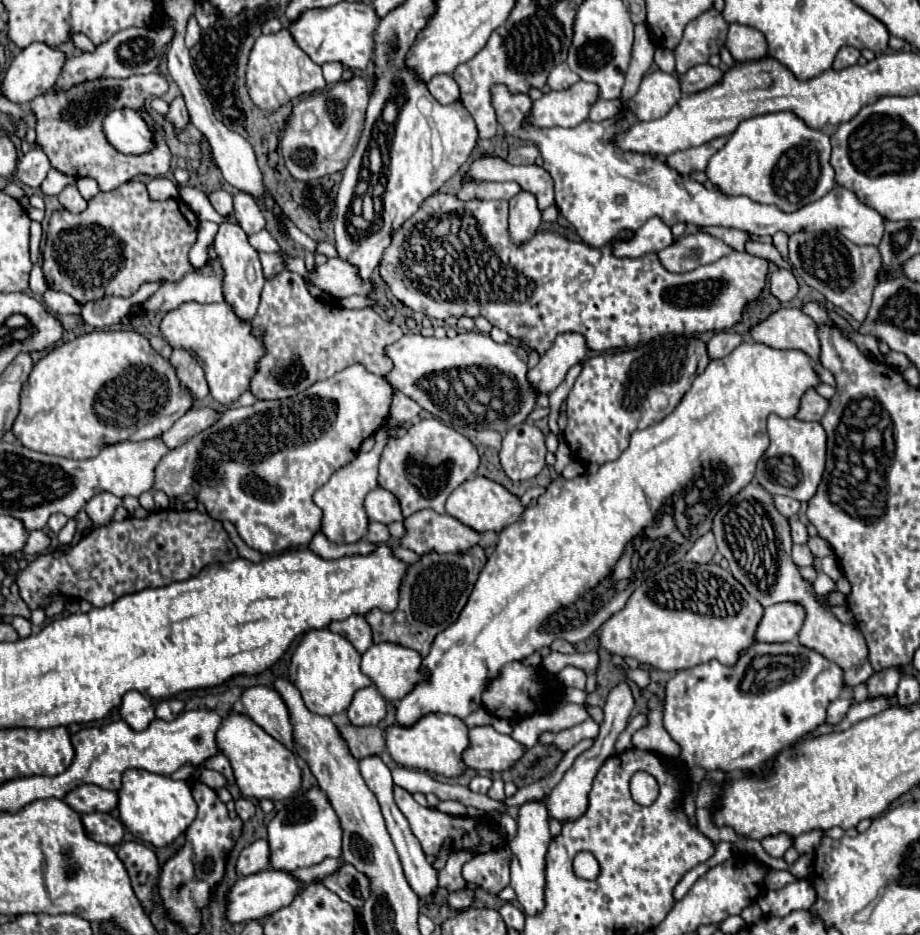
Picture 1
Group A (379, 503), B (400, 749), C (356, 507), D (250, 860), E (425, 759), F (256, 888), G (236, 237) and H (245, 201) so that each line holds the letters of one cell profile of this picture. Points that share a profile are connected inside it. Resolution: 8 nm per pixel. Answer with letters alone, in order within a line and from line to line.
A
B E
C
D
F
G
H

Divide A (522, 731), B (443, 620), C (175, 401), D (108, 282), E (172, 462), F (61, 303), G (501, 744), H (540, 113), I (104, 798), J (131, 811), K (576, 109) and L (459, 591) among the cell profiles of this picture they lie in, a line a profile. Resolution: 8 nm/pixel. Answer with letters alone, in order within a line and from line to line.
A
B L
C
D
E
F
G
H K
I
J

